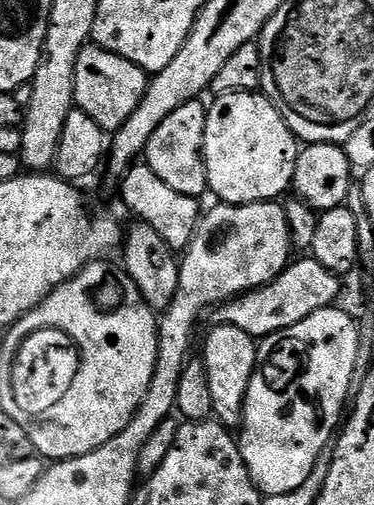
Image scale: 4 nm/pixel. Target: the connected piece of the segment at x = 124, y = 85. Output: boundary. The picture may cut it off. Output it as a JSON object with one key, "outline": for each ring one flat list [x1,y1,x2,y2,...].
{"outline":[[86,44,80,51,80,55,76,55,74,64,75,106,88,115,92,115,92,119,96,119,96,123,107,134,114,134,120,127,124,127,124,123,128,123,140,99,144,99,149,86,150,77,146,70,96,44]]}

